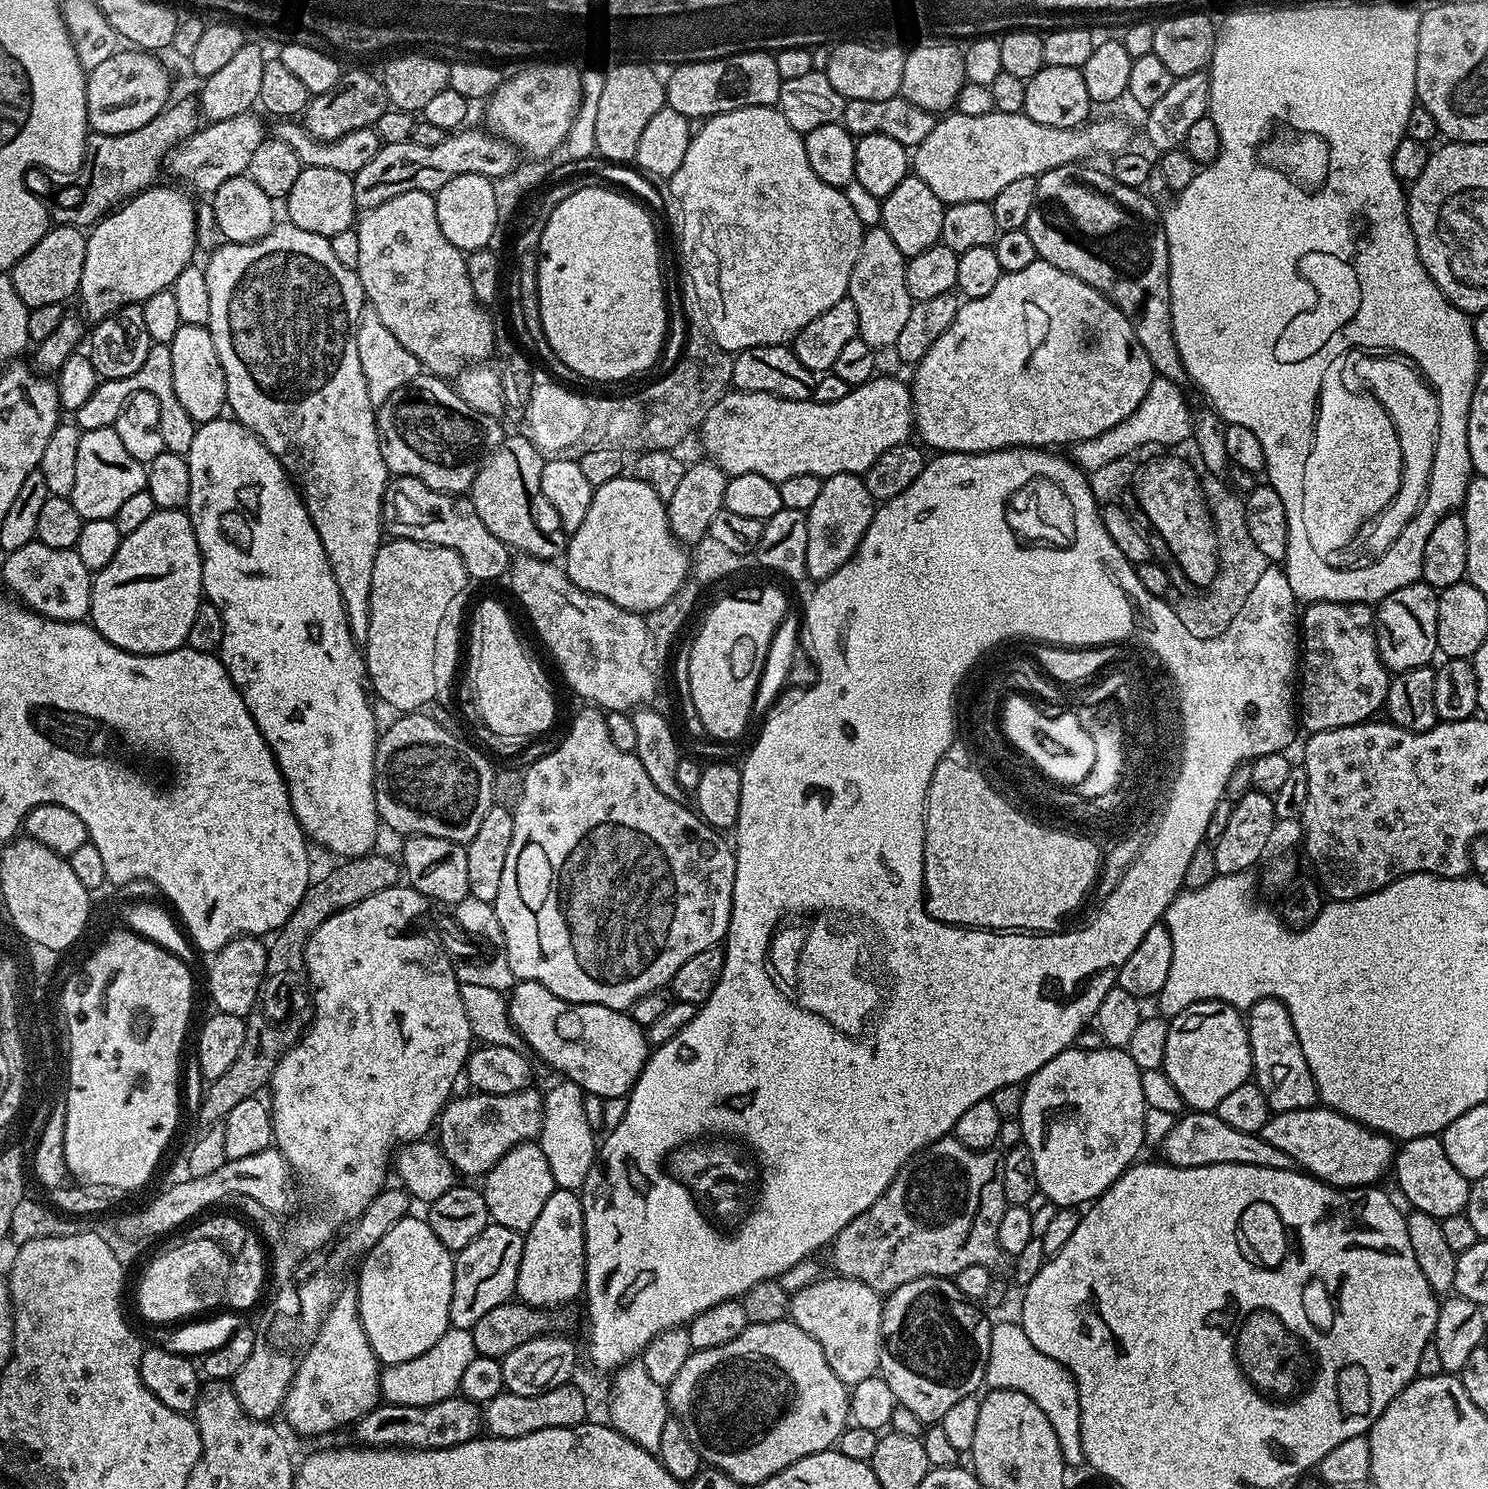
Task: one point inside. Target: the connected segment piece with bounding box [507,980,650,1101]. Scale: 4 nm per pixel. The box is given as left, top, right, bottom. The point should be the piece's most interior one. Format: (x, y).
(603, 1051)

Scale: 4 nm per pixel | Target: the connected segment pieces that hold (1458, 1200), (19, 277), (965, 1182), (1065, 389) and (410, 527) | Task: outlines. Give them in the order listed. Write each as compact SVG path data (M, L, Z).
M1423 1136L1405 1140L1399 1145L1394 1161L1394 1176L1400 1192L1412 1203L1411 1207L1418 1212L1444 1220L1448 1216L1459 1216L1468 1206L1468 1189L1470 1182L1446 1158L1446 1150L1439 1136Z
M56 224L10 270L14 290L25 306L37 308L51 304L64 304L80 291L82 265L86 263L87 235L70 224Z
M945 1138L935 1140L920 1152L917 1152L911 1160L907 1160L903 1166L896 1171L896 1177L890 1182L888 1189L882 1194L882 1198L878 1198L878 1202L874 1202L874 1206L870 1206L868 1210L862 1214L858 1214L858 1218L854 1218L854 1222L850 1222L850 1226L846 1226L836 1236L830 1245L830 1253L832 1252L832 1264L837 1273L851 1280L862 1282L866 1286L870 1286L875 1292L887 1294L898 1290L898 1286L906 1286L906 1282L914 1282L914 1278L926 1278L927 1276L946 1276L954 1278L962 1270L966 1270L966 1266L986 1266L989 1270L995 1269L995 1264L1002 1260L1002 1253L998 1246L998 1222L1002 1222L1002 1214L1005 1210L1004 1191L1002 1190L1002 1170L1004 1169L1004 1157L999 1151L989 1150L987 1152L979 1152L978 1150L970 1150L966 1146L962 1146L962 1142L958 1142L955 1138Z
M1037 258L1026 266L1026 270L1014 270L1005 272L998 278L994 290L986 294L986 298L965 299L960 305L954 322L926 350L926 354L915 365L916 372L910 379L912 390L912 419L914 421L914 432L921 445L929 444L936 448L937 453L945 452L996 452L999 448L1039 448L1047 449L1049 446L1060 446L1056 444L1069 444L1075 446L1084 440L1098 438L1098 434L1106 434L1118 422L1130 418L1134 410L1146 398L1150 386L1154 383L1154 369L1150 362L1150 354L1142 348L1142 342L1138 334L1134 332L1134 326L1126 318L1126 314L1118 308L1113 300L1107 300L1094 286L1086 286L1074 274L1066 274L1066 270L1058 270L1058 266L1050 266L1050 262Z
M396 476L388 485L388 493L384 495L384 526L393 537L401 540L413 540L423 544L433 544L454 550L462 558L469 577L476 580L496 580L499 576L507 577L510 565L514 560L513 553L507 544L503 544L490 530L486 530L482 518L478 518L478 510L471 499L460 494L430 490L430 486L423 484L418 478Z

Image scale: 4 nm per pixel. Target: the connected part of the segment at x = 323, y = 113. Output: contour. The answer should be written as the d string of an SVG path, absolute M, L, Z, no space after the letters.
M345 71L333 88L309 99L308 107L302 113L302 123L314 138L337 140L342 138L342 134L350 134L350 130L373 127L377 118L387 112L389 107L388 96L384 93L379 75Z

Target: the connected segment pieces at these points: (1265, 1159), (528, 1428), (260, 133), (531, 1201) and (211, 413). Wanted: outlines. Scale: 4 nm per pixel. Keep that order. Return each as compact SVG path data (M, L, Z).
M1188 1110L1175 1121L1170 1134L1158 1145L1164 1151L1163 1163L1189 1168L1190 1166L1210 1166L1211 1164L1241 1164L1242 1166L1266 1166L1270 1170L1293 1170L1297 1167L1294 1158L1286 1150L1270 1146L1255 1132L1242 1134L1222 1122L1215 1112Z
M569 1382L562 1386L554 1386L554 1390L546 1390L542 1394L514 1394L510 1391L499 1392L490 1403L482 1408L482 1428L488 1436L498 1438L522 1438L526 1434L534 1434L538 1430L547 1428L574 1428L577 1424L585 1423L588 1412L588 1400L580 1388L575 1388L575 1383Z
M252 112L238 114L238 118L218 120L201 127L179 148L175 148L170 157L170 168L172 164L172 172L178 179L189 180L198 191L211 194L222 186L222 182L247 173L250 157L258 146L262 146L265 138L266 124L264 128L263 122Z
M536 1142L511 1148L482 1180L482 1191L491 1223L501 1224L506 1226L506 1230L514 1230L521 1234L528 1232L530 1226L534 1226L539 1212L542 1211L542 1205L556 1189L546 1154Z
M181 324L170 344L170 359L174 370L174 394L178 394L182 410L186 410L197 425L217 419L226 408L226 378L222 362L218 362L218 350L214 350L214 338L207 327Z

